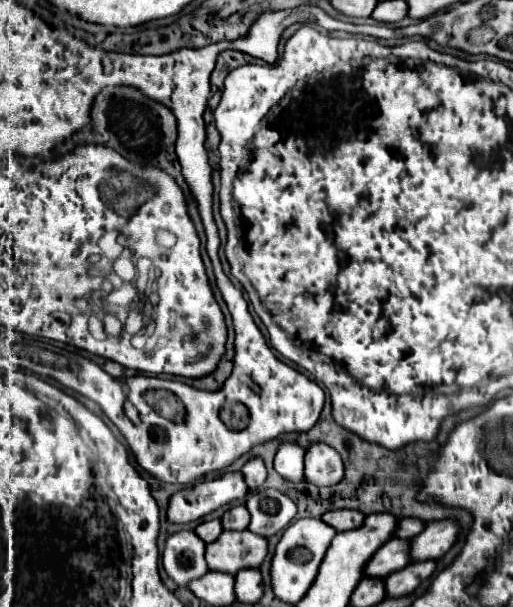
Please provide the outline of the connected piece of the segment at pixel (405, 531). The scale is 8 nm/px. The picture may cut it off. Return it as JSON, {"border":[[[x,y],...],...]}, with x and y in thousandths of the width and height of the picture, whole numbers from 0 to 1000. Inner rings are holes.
{"border":[[[780,855],[780,858],[776,858],[776,868],[772,868],[772,875],[768,875],[768,885],[799,891],[811,878],[819,878],[819,871],[827,871],[827,865],[819,865],[819,858]]]}

